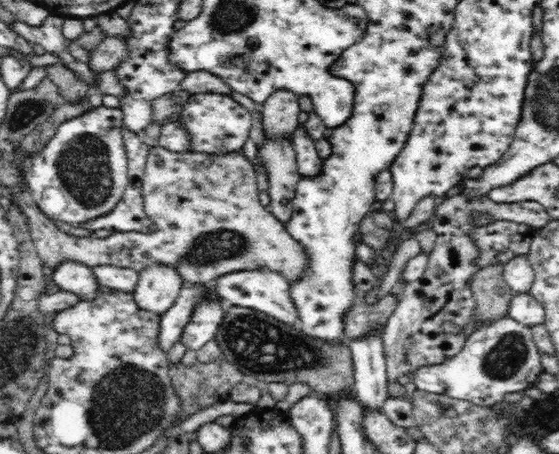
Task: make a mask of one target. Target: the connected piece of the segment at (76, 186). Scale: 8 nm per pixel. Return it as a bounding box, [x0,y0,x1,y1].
[22,105,130,224]

